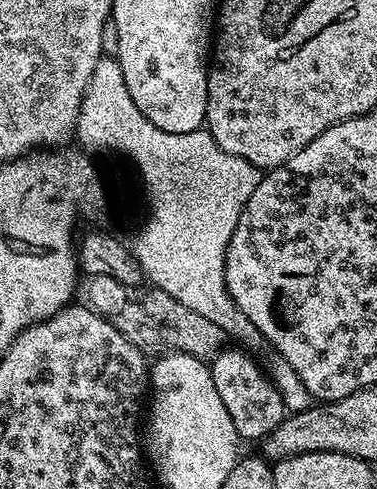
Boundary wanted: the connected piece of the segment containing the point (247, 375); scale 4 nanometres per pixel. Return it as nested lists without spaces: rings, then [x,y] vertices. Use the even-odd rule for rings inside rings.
[[[240,346],[226,347],[211,361],[211,371],[215,390],[219,390],[219,398],[223,398],[223,406],[227,406],[227,414],[231,414],[231,422],[235,426],[238,437],[242,441],[264,440],[279,422],[287,415],[285,400],[281,392],[265,377],[265,372],[256,364],[254,357]]]

